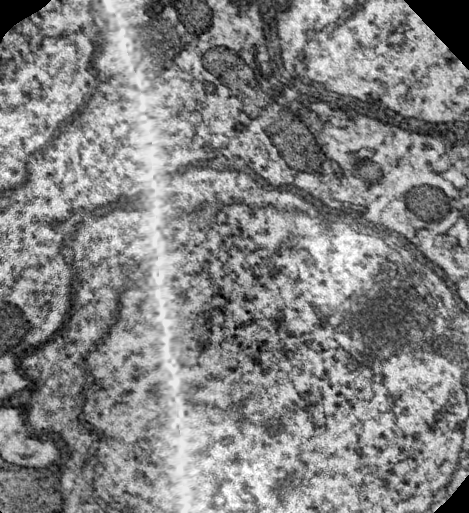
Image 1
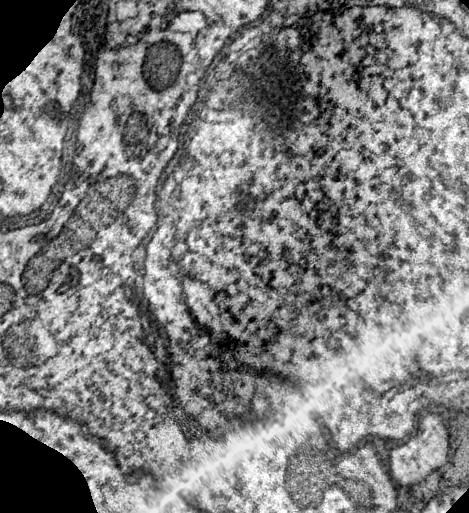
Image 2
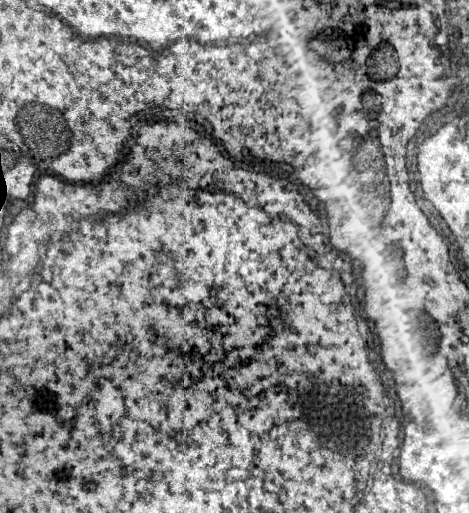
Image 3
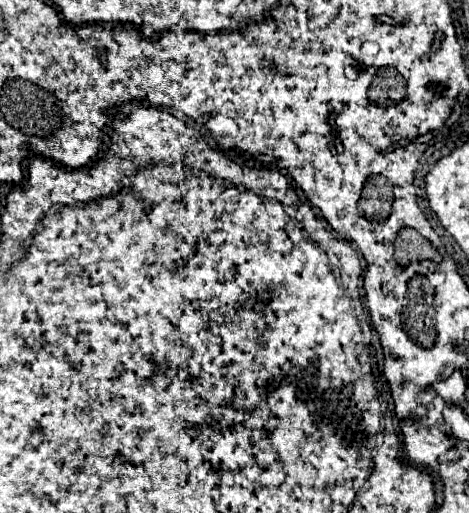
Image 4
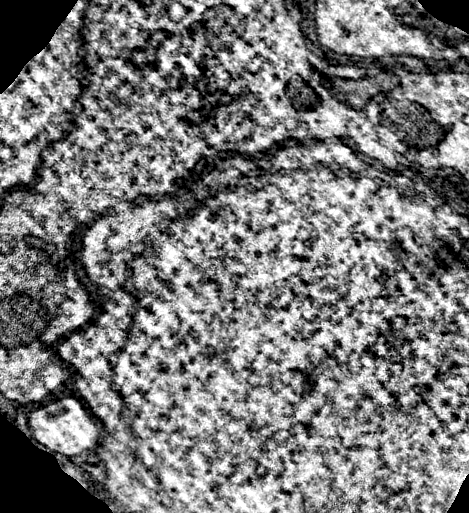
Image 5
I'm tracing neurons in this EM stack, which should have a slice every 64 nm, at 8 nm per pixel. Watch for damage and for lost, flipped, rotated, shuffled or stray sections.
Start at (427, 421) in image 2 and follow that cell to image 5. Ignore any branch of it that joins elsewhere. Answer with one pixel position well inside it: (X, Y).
(64, 427)

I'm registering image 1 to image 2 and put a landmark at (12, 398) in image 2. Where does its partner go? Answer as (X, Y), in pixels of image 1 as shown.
(110, 50)

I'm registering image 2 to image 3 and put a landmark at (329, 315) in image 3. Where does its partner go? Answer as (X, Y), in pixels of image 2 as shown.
(205, 168)

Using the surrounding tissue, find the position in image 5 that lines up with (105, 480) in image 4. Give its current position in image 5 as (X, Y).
(365, 481)

